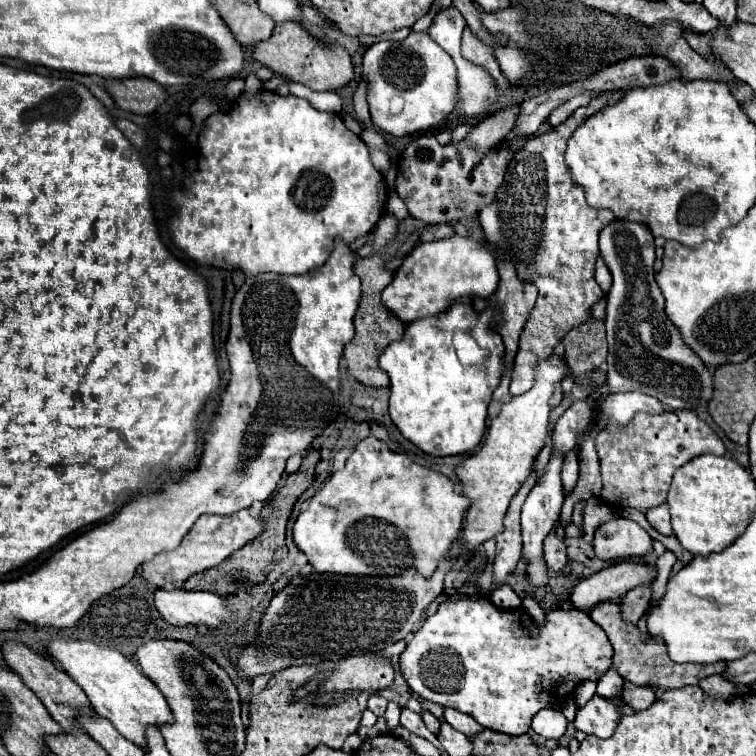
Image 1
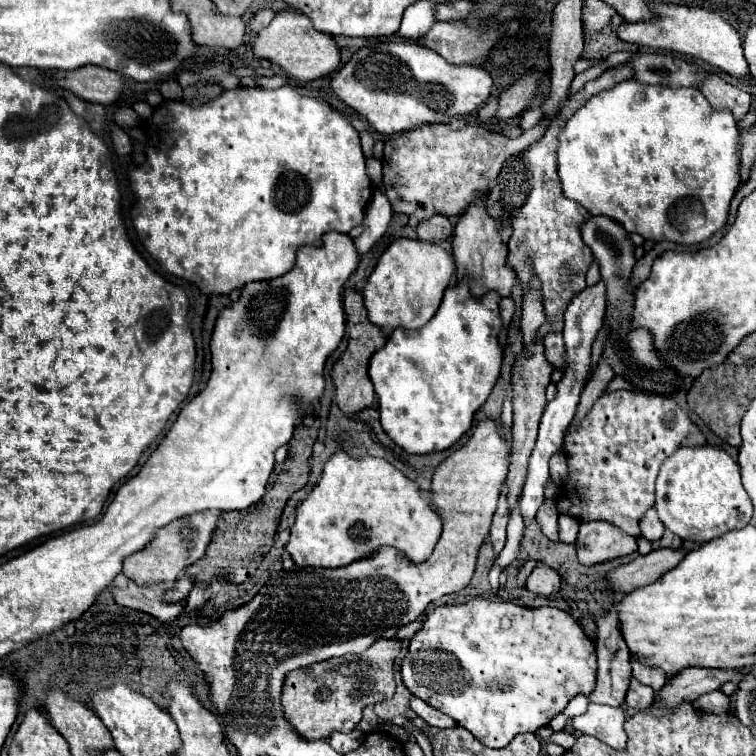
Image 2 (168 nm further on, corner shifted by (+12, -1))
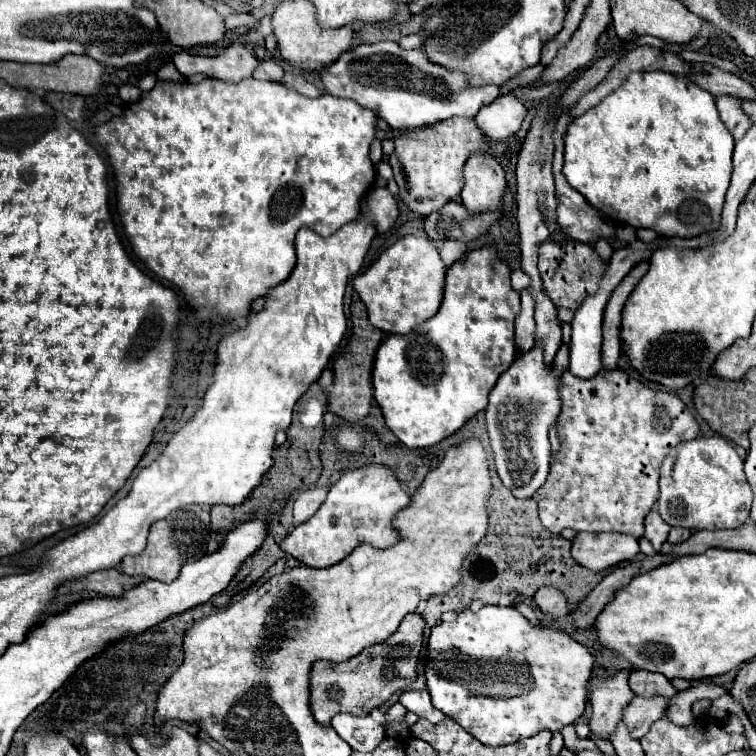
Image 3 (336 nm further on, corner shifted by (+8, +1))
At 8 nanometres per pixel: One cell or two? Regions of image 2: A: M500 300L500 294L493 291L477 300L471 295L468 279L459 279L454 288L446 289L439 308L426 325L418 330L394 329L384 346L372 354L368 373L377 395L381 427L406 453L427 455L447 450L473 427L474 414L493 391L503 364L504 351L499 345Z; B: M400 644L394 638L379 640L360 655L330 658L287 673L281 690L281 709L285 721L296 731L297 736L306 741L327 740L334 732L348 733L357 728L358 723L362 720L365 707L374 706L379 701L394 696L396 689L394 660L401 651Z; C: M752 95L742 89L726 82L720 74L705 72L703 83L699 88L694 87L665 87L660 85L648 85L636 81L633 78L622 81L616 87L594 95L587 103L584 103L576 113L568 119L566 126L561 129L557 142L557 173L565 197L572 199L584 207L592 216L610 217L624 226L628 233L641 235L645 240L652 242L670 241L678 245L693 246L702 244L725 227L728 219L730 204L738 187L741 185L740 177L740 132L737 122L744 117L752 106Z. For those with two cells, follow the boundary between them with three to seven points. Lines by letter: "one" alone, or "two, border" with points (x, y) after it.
A: one
B: one
C: two, border (699, 88), (714, 107), (726, 107), (736, 122)

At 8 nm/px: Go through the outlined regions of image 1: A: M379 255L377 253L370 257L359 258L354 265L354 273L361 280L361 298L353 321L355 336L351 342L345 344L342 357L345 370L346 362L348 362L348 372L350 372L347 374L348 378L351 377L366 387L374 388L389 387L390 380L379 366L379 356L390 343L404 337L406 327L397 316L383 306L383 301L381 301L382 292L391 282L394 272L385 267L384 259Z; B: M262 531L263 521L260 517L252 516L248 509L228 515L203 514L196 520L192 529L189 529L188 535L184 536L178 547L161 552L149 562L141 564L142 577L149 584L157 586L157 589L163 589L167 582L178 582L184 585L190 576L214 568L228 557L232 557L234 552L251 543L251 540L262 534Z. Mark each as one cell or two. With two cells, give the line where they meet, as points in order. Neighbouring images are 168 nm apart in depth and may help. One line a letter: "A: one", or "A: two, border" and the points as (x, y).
A: one
B: one

